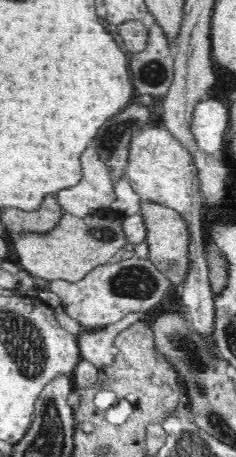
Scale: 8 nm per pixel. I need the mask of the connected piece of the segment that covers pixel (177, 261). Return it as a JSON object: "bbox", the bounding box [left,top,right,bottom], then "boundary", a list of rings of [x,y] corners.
{"bbox":[140,201,189,288],"boundary":[[[142,201],[140,203],[140,218],[145,226],[144,239],[148,243],[148,259],[156,265],[161,273],[166,275],[170,284],[175,288],[184,283],[189,263],[187,255],[189,246],[189,230],[187,223],[176,211],[163,207],[158,203]]]}

